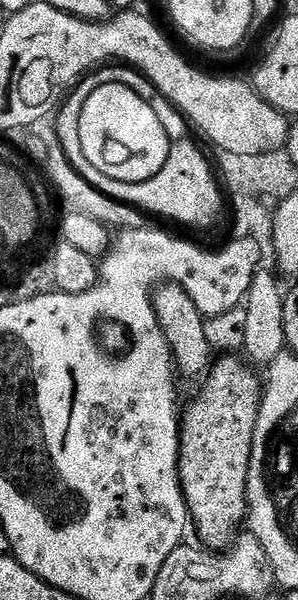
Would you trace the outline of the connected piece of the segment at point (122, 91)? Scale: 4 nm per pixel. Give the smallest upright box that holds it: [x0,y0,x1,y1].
[77,84,170,182]

